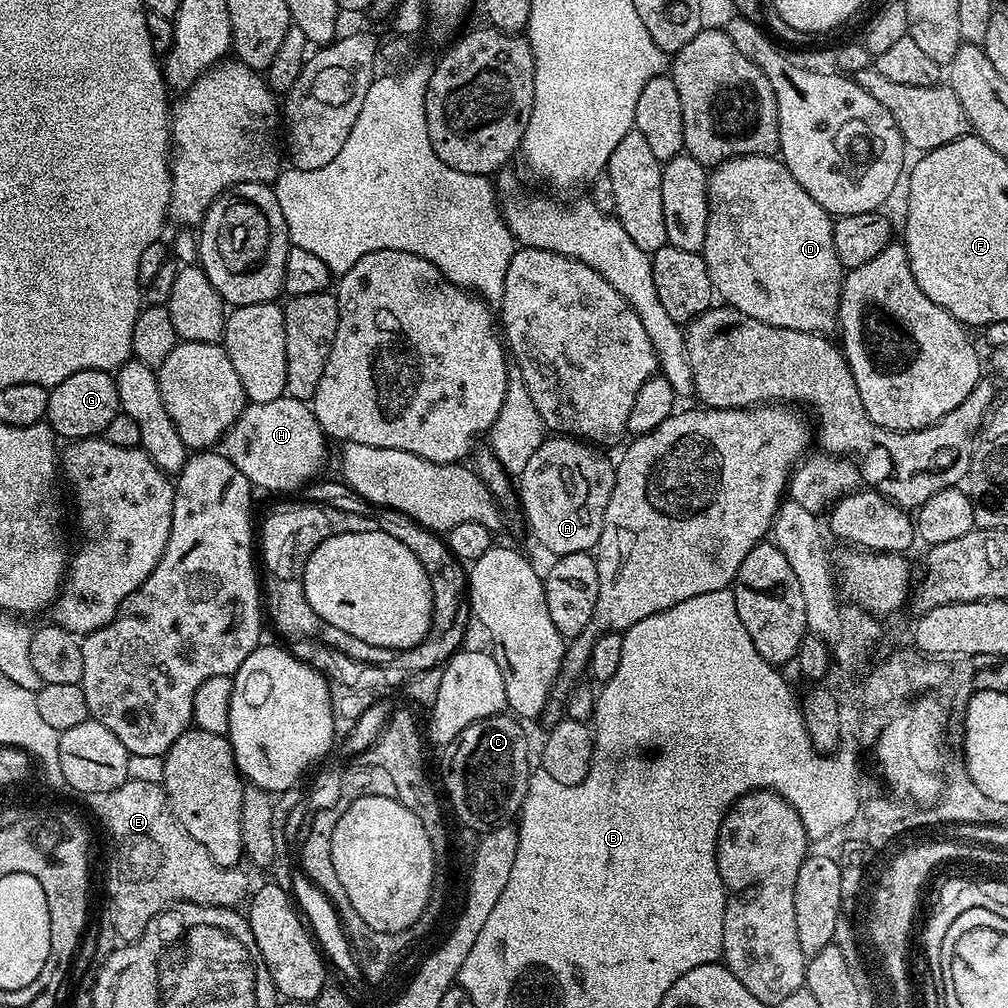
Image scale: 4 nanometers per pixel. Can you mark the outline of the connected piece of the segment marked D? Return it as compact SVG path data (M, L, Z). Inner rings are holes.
M739 156L733 160L727 160L715 165L708 177L708 221L706 222L706 242L702 249L702 255L706 262L706 270L710 274L710 282L715 295L720 296L725 305L736 308L742 314L750 318L758 318L758 322L766 322L770 326L782 326L790 330L802 330L803 332L818 332L832 334L837 331L838 317L840 315L840 295L844 285L846 269L842 262L838 262L838 254L834 250L834 234L832 233L833 217L790 174L790 170L784 161L771 156Z

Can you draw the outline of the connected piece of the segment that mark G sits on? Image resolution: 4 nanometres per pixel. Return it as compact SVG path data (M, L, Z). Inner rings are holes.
M78 370L78 374L70 374L66 382L58 382L58 386L50 389L48 394L46 423L57 437L65 436L68 442L100 436L118 415L121 415L120 399L112 372Z

